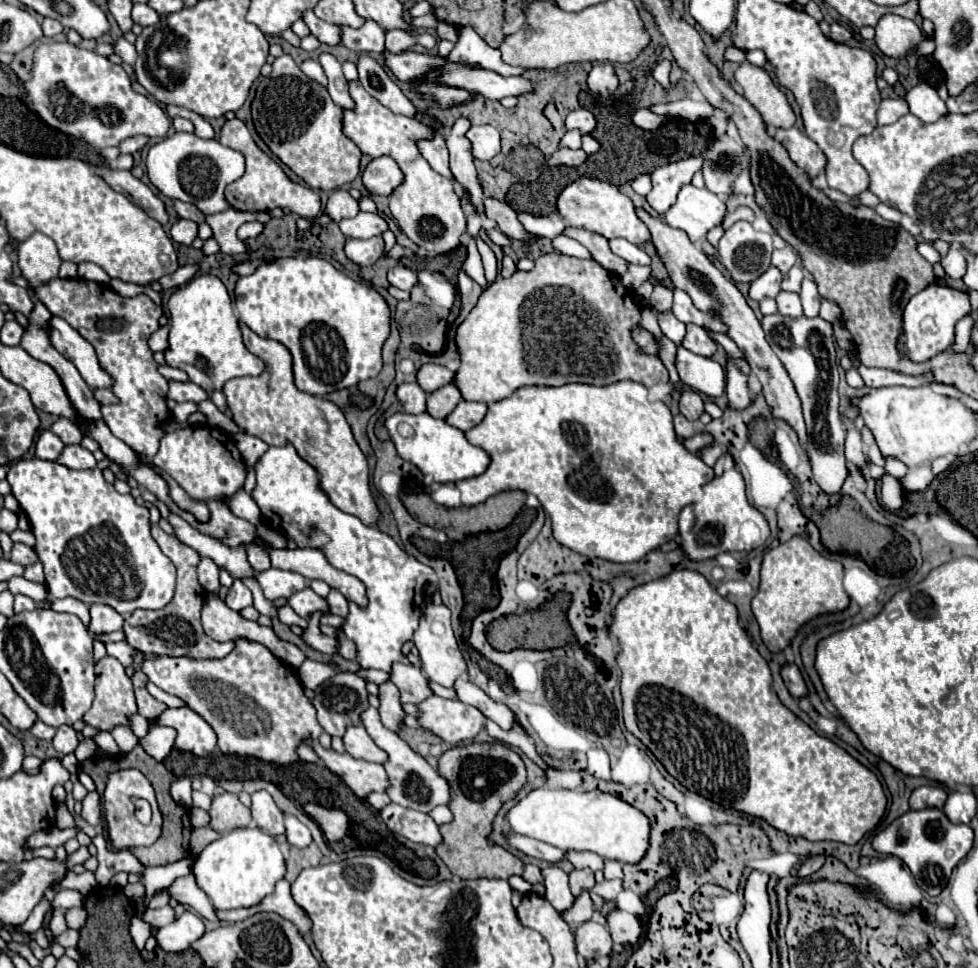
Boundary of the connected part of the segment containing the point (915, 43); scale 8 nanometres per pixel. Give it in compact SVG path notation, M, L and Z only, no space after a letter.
M885 14L875 26L875 30L877 30L875 42L885 56L899 58L899 56L905 56L907 50L911 48L917 50L917 54L929 56L935 50L935 42L923 36L919 26L909 18Z

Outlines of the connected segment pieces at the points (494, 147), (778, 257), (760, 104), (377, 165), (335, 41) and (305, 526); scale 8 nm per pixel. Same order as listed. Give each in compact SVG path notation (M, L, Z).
M473 126L469 130L469 140L473 140L473 156L479 160L491 160L499 154L499 132L493 126Z
M787 246L787 248L783 248L783 250L775 250L771 264L777 266L777 268L781 268L783 274L787 274L789 268L795 264L795 252L793 252L793 248Z
M745 60L735 72L735 80L743 86L745 98L757 108L757 112L761 112L767 126L773 124L775 128L791 128L795 124L795 112L787 94L777 82L773 82L765 68L753 66Z
M389 156L371 160L361 178L365 190L375 196L389 196L393 192L393 188L397 188L397 184L401 184L401 180L403 180L401 170L397 168L395 160Z
M313 10L305 12L303 20L307 22L309 30L313 32L313 36L315 36L321 44L327 44L327 46L339 46L339 44L341 44L341 28L339 28L339 26L323 22L321 18L315 16Z
M287 442L285 446L270 446L256 462L255 474L257 474L257 484L251 496L261 510L263 522L269 528L279 530L283 536L291 538L299 548L321 550L333 568L343 570L365 584L367 606L361 608L359 604L349 602L349 614L345 616L345 622L341 626L343 634L357 646L355 660L359 662L359 666L389 672L393 662L407 662L407 658L401 654L401 648L407 640L413 638L413 632L419 624L419 618L425 606L425 584L431 582L435 572L429 566L417 562L415 558L407 556L399 548L399 544L389 534L381 532L377 526L365 526L359 518L335 508L329 502L329 498L321 492L321 488L317 488L317 476L313 476L313 468L309 468L309 464L305 464L305 460L297 456L297 450L293 448L293 444Z

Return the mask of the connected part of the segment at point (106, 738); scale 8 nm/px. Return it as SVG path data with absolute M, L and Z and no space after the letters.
M99 732L93 740L95 740L97 746L99 746L101 750L105 750L109 756L119 756L119 754L117 754L117 744L115 744L113 738L109 736L109 732Z

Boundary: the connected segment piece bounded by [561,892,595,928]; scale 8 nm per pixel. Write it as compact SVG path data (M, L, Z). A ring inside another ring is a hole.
M581 892L581 896L575 898L573 906L569 910L565 910L561 916L563 916L565 922L569 922L569 924L573 924L577 928L585 920L589 920L593 916L593 912L595 912L595 906L593 906L593 902L589 898L589 892Z

